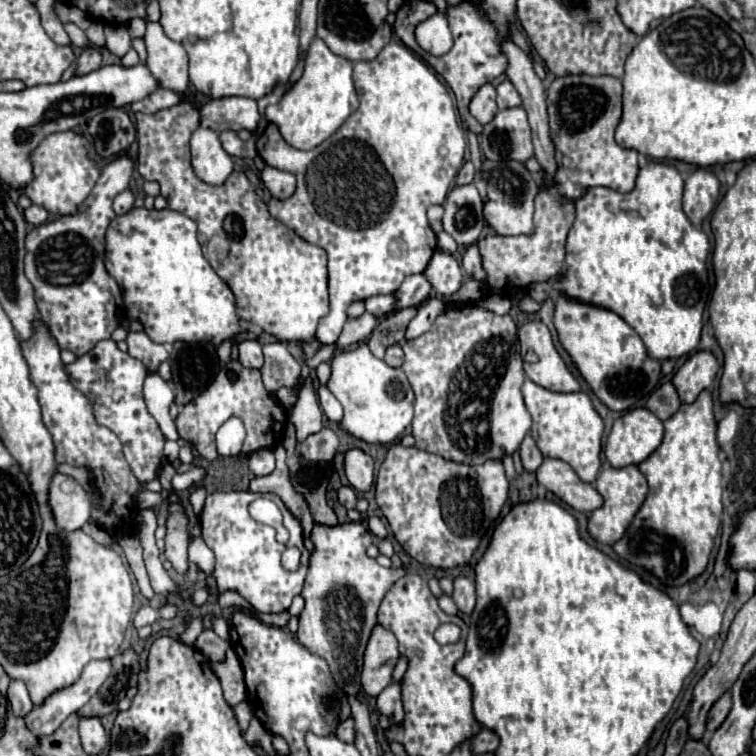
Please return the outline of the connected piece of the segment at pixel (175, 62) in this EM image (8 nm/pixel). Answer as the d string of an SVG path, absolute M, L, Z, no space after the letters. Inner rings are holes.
M146 23L144 43L148 47L148 69L160 77L162 87L184 95L188 89L188 55L184 45L168 39L160 23Z

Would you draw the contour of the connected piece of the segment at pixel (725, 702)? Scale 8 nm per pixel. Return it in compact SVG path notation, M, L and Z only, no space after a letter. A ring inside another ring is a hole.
M726 691L726 693L724 693L724 695L722 695L714 705L712 705L712 709L710 709L710 713L708 713L706 729L716 731L716 729L722 725L722 721L726 719L730 707L732 707L732 697L730 697L730 693Z

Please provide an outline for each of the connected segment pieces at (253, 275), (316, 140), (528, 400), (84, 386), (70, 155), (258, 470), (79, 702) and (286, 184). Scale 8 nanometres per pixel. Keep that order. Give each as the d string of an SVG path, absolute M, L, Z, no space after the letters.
M180 101L170 109L162 109L152 115L136 113L136 129L138 129L138 171L146 181L160 183L160 195L168 201L168 207L184 213L186 217L198 223L198 241L204 247L204 257L224 279L224 283L234 291L238 315L258 325L262 331L274 335L278 341L308 341L314 339L316 325L324 313L328 313L328 271L326 271L326 253L316 245L308 245L296 233L292 233L284 223L274 219L268 213L264 199L258 197L258 219L256 219L256 191L244 173L234 171L228 175L224 185L208 185L196 177L190 163L190 135L198 129L200 113L198 107Z
M314 39L304 63L302 77L276 103L266 107L266 119L276 123L282 137L294 149L314 149L328 139L354 111L358 109L358 95L352 83L352 61L334 55L322 39Z
M530 379L524 381L522 393L526 409L532 415L530 433L536 439L536 445L544 453L544 457L566 461L568 465L572 465L582 481L594 483L600 471L604 421L594 409L590 397L586 393L554 393L532 383Z
M104 339L96 343L96 347L90 349L86 355L78 357L76 363L66 365L66 373L76 385L76 389L80 389L88 399L92 399L96 421L112 429L122 441L124 457L140 485L156 479L164 461L162 449L166 439L160 433L160 427L156 425L154 417L148 413L144 397L140 393L148 369L138 359L130 357L128 353L122 353L112 339Z
M74 131L48 135L32 153L32 165L34 181L28 185L28 189L24 189L24 193L32 199L32 203L44 207L54 215L74 215L100 177L96 161L88 157L84 135Z
M264 447L258 449L254 453L248 455L248 467L254 475L268 475L274 469L274 449L272 447Z
M112 659L90 661L86 665L86 669L82 671L80 679L72 687L56 691L52 697L48 697L48 701L44 701L44 705L34 707L24 717L26 727L36 737L46 737L46 735L54 733L68 715L76 713L82 705L86 705L90 701L90 697L108 679L110 671L112 671Z
M266 165L264 171L260 173L260 179L264 181L266 189L276 199L288 199L288 195L292 195L296 191L296 179L292 173L286 173L286 171Z

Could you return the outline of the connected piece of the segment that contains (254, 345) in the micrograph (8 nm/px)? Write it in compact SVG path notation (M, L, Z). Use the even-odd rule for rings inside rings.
M246 339L238 345L240 349L240 363L244 367L252 367L252 369L260 369L264 365L264 357L262 357L262 345L254 339Z

